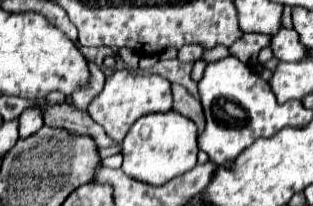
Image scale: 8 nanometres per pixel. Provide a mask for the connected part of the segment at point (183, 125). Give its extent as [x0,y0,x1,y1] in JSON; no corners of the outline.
[122,114,198,186]

